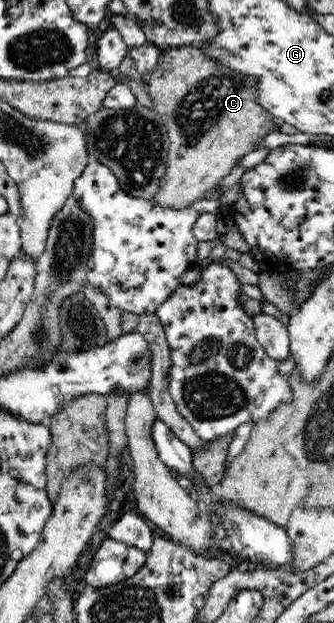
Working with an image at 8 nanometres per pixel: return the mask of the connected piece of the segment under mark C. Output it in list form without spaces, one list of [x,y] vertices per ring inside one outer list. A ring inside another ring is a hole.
[[[186,45],[179,48],[165,49],[158,66],[155,67],[152,73],[146,78],[146,87],[148,94],[153,102],[153,108],[162,117],[164,123],[166,123],[167,133],[169,136],[169,157],[167,160],[168,166],[166,167],[165,179],[161,184],[160,190],[153,196],[153,202],[156,202],[164,207],[186,207],[191,206],[193,203],[197,204],[197,201],[202,198],[202,194],[206,190],[210,190],[211,187],[218,186],[224,176],[230,174],[230,170],[237,166],[238,160],[240,160],[248,152],[255,150],[255,144],[261,141],[261,138],[271,132],[273,124],[281,122],[280,119],[272,116],[260,102],[257,101],[258,95],[258,79],[253,75],[246,75],[238,73],[237,70],[230,70],[228,66],[222,66],[220,62],[214,62],[212,58],[204,54],[196,46]]]

